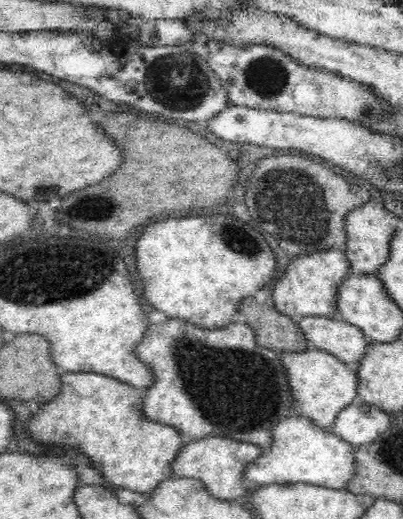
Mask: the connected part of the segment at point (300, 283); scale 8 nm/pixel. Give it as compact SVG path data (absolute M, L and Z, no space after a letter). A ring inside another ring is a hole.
M336 247L300 255L290 263L287 271L276 285L272 293L275 309L286 316L292 317L296 324L305 316L337 316L337 288L348 280L349 260L345 251Z

